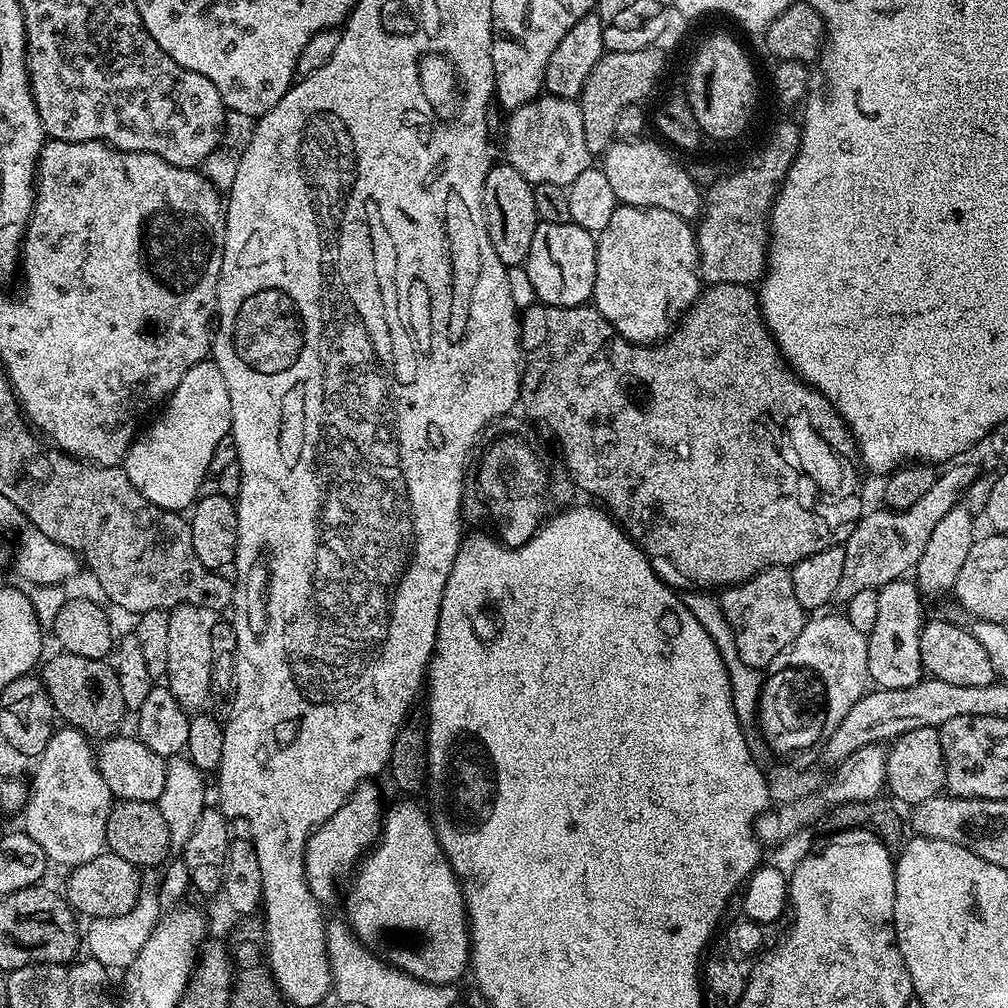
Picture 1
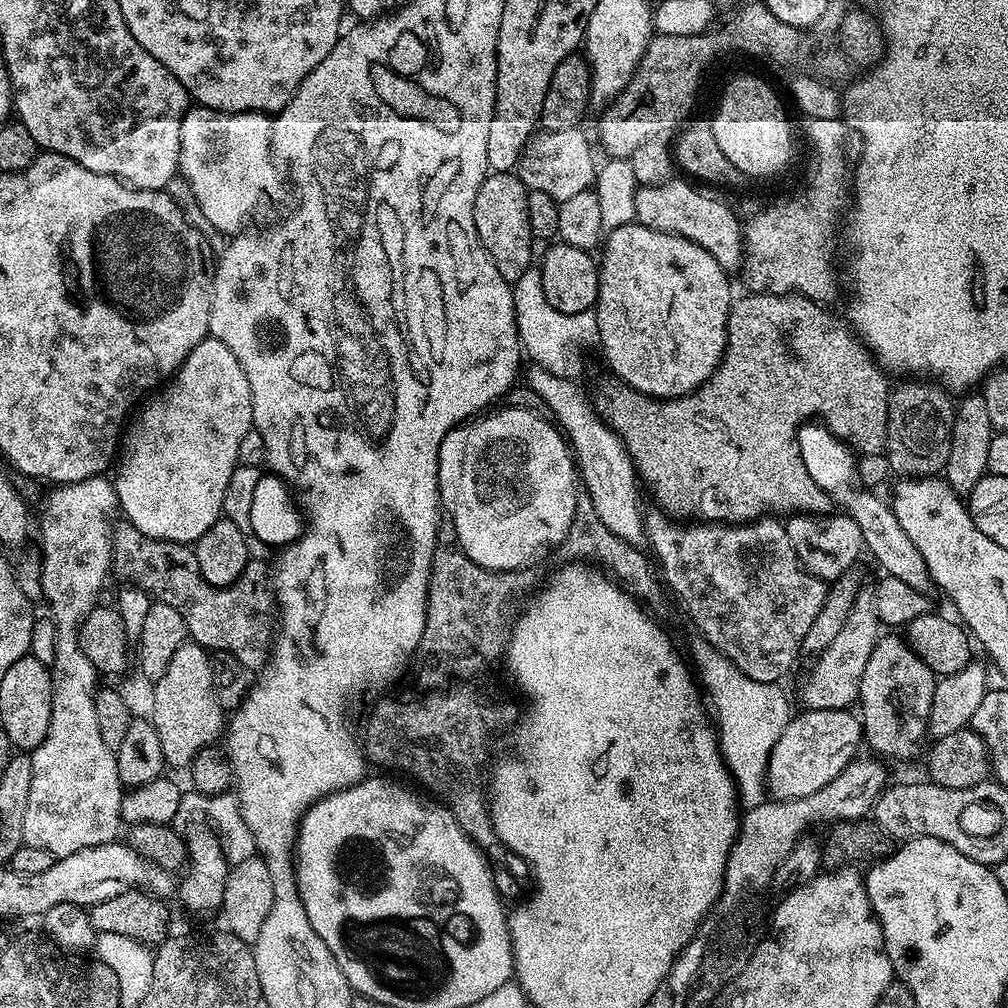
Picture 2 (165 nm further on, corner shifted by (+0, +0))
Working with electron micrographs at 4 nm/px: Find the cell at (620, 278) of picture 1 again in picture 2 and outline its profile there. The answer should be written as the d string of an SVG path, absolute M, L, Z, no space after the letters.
M633 222L623 224L613 229L602 244L604 257L599 257L598 271L600 274L600 285L594 311L598 322L599 351L604 351L604 360L608 363L608 368L613 372L615 379L622 384L629 384L634 390L638 390L647 396L655 396L657 400L673 400L679 396L690 394L694 389L700 388L711 378L714 370L724 357L724 347L728 341L728 315L732 309L734 293L729 273L724 271L722 266L718 266L718 258L714 254L706 254L700 244L690 242L686 236L675 236L672 232L659 232L653 228L648 228L645 224Z

